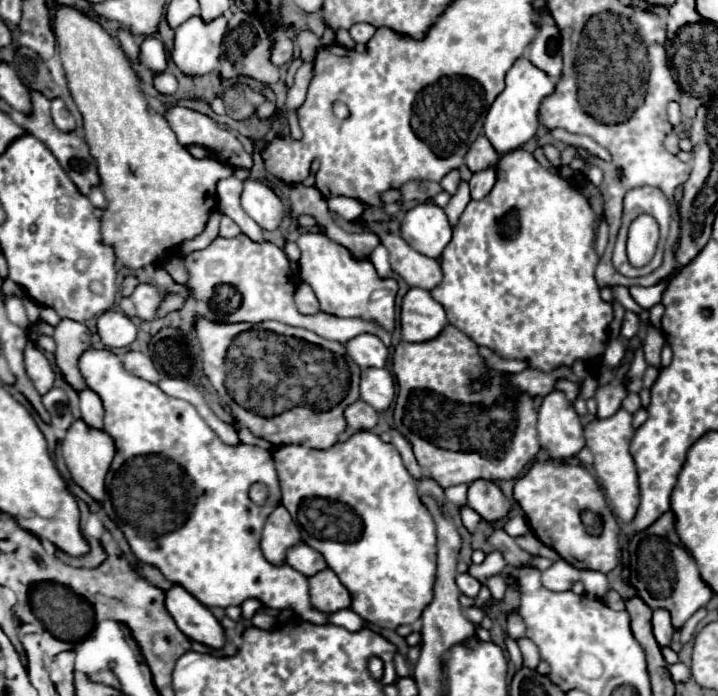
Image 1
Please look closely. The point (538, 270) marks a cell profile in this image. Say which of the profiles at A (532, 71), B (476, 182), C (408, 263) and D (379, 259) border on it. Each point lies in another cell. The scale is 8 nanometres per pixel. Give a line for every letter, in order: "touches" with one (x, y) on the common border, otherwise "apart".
A: touches (511, 150)
B: touches (491, 189)
C: touches (442, 275)
D: apart

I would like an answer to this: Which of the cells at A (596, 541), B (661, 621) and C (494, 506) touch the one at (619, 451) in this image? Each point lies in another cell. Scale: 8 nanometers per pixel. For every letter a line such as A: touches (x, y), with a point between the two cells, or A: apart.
A: touches (605, 498)
B: apart
C: apart

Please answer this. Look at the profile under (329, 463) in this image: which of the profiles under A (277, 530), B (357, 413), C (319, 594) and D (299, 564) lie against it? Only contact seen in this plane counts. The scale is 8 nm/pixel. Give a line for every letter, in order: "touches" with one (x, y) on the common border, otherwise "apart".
A: touches (292, 519)
B: touches (364, 430)
C: touches (342, 583)
D: touches (316, 550)

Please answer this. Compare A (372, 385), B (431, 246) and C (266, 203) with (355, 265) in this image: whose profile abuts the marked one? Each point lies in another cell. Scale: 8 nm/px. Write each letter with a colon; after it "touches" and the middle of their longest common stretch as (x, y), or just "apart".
A: apart
B: apart
C: apart

